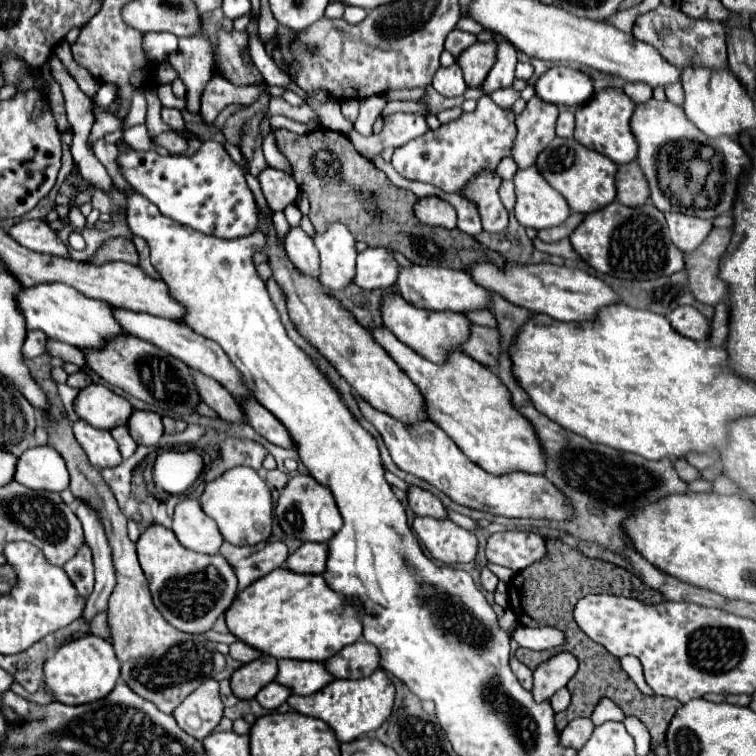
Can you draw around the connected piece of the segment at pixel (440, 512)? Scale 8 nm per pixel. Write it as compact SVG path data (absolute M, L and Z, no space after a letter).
M411 486L407 492L409 498L409 506L417 516L431 516L431 518L447 518L447 510L441 504L439 498L435 498L431 492Z

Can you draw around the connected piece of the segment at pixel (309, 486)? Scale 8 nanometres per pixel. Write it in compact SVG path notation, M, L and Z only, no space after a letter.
M295 474L289 478L287 486L279 494L275 518L277 518L285 538L297 538L301 542L319 542L319 544L327 542L343 526L343 520L341 520L341 514L335 506L331 490L327 486L321 486L309 474Z

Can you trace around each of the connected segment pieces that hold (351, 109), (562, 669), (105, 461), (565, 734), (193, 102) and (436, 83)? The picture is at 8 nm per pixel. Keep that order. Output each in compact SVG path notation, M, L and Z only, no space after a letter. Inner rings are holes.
M345 100L341 102L341 112L349 122L355 122L359 114L359 101L357 100ZM344 105L344 108L343 108ZM344 109L344 110L343 110Z
M561 652L551 660L543 662L533 672L533 698L537 702L549 700L557 690L565 688L571 676L577 672L577 658L569 652Z
M77 420L73 424L73 434L95 468L101 470L101 468L109 468L109 466L113 468L113 466L121 464L123 458L119 454L117 442L109 430L99 430L99 428L93 428L91 424L87 424L85 420Z
M575 718L573 722L569 722L565 726L565 730L559 736L559 742L561 742L561 746L569 746L569 748L579 750L593 734L593 728L595 726L589 718Z
M199 32L199 36L179 38L179 48L175 54L169 54L167 58L175 70L179 72L179 78L183 80L187 88L187 110L191 114L199 114L201 106L201 92L209 78L213 76L211 64L213 64L213 46L207 38L207 32Z
M451 64L447 68L441 66L435 72L431 86L443 96L461 96L467 90L467 84L463 80L463 72L457 64Z

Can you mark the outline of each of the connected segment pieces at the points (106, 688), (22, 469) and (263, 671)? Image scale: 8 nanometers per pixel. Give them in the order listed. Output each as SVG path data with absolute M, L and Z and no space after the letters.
M85 634L73 642L63 644L55 650L53 656L45 662L45 684L51 694L63 704L87 704L107 696L119 680L119 660L113 652L113 646L99 636Z
M49 444L25 450L19 456L15 480L27 488L63 492L69 488L69 472L63 458Z
M259 656L257 660L243 664L231 676L231 690L241 700L251 700L255 694L273 682L277 676L277 660L273 656Z

